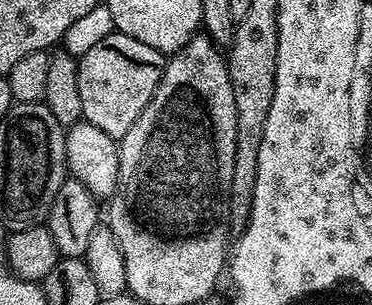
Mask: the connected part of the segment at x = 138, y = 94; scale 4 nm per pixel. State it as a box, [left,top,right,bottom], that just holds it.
[78,31,165,138]

